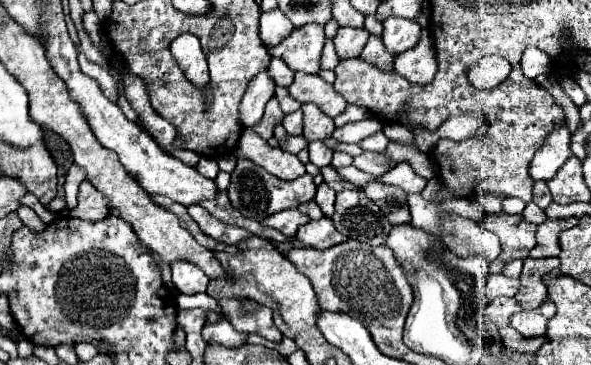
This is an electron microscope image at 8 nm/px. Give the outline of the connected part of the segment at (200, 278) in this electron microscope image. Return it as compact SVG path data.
M178 259L172 263L172 283L180 293L202 293L208 287L208 275L194 263Z

